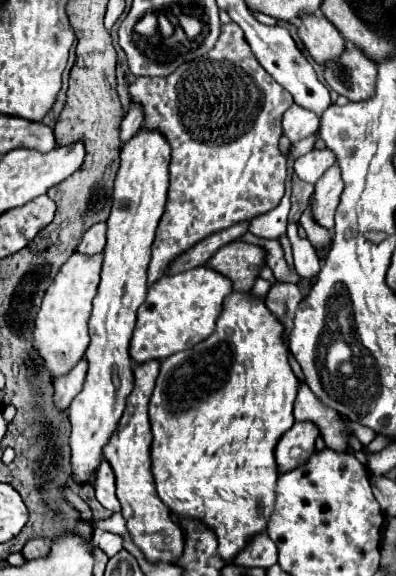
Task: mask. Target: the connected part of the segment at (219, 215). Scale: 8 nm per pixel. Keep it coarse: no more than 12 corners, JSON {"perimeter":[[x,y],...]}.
{"perimeter":[[236,23],[128,87],[172,147],[148,285],[280,203],[292,95]]}

